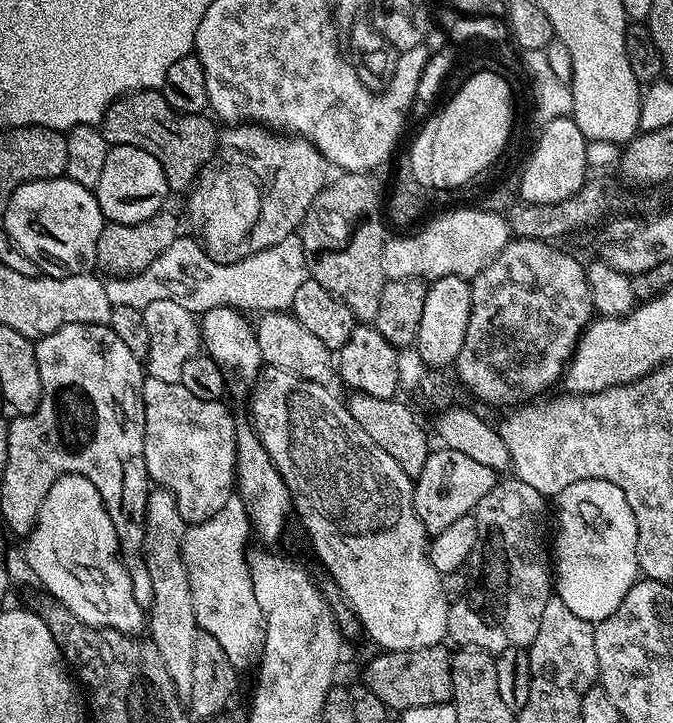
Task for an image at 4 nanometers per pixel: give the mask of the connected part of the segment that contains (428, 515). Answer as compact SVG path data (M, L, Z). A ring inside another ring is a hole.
M440 446L429 451L426 458L426 466L422 466L422 474L414 477L412 485L412 497L414 498L414 510L422 522L422 526L428 531L429 537L436 538L449 531L458 518L469 515L486 494L490 494L492 487L498 483L498 474L490 470L490 466L482 466L467 454L459 450L450 450Z

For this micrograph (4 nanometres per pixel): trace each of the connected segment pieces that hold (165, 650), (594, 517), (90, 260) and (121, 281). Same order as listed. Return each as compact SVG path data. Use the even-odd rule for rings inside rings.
M159 486L153 487L148 493L144 523L144 561L154 586L154 602L146 612L146 632L152 644L158 646L158 654L170 673L170 682L174 682L176 692L182 698L190 694L194 675L194 638L198 631L190 578L182 558L185 527L182 514L178 514L178 502L174 502L174 494Z
M576 480L574 486L566 486L555 497L556 504L556 552L554 548L554 592L567 608L578 618L589 620L593 626L610 618L618 610L622 598L641 575L640 563L636 557L638 522L634 522L634 510L626 502L626 494L605 480Z
M67 175L19 184L2 213L8 237L38 266L45 276L83 276L93 271L98 234L105 226L104 215L93 189L78 186Z
M293 234L258 254L248 255L234 263L218 263L210 258L203 245L192 236L179 236L146 268L136 275L109 277L104 283L106 298L112 306L131 306L143 310L151 302L170 301L197 316L210 309L234 307L246 312L287 311L295 291L308 275L308 263L299 235Z

